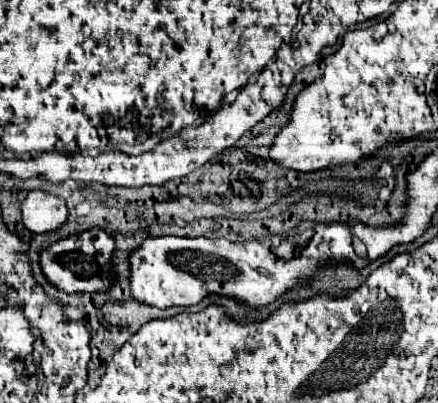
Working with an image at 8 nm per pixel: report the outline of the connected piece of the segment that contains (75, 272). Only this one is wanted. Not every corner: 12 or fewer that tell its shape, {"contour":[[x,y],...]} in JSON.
{"contour":[[100,228],[42,248],[66,294],[106,290],[114,240]]}

